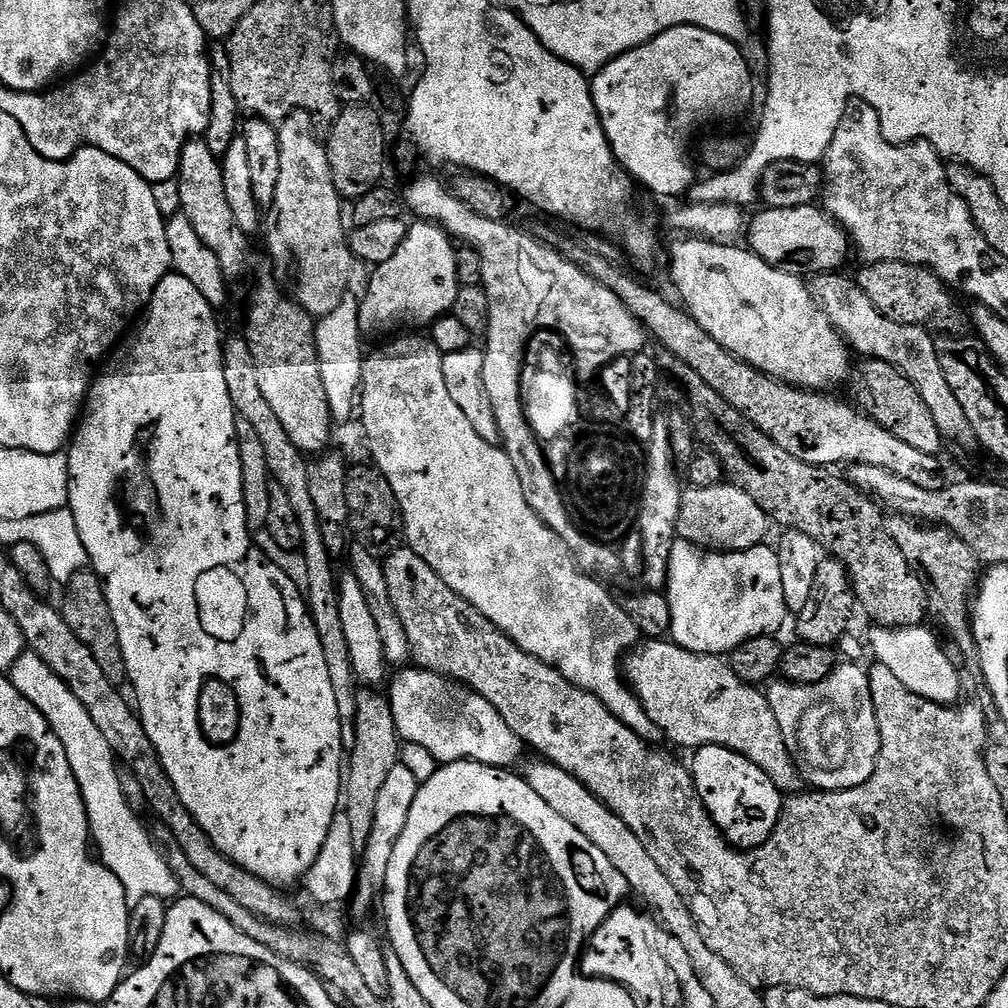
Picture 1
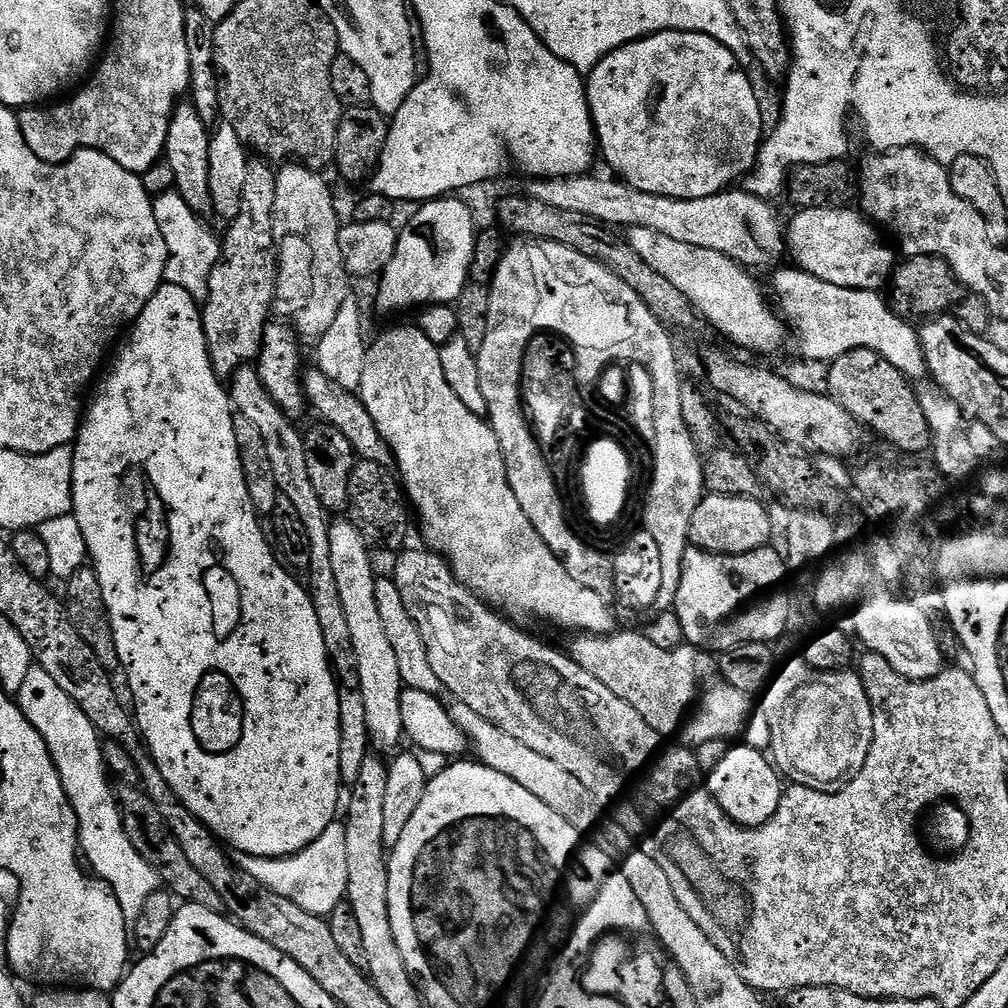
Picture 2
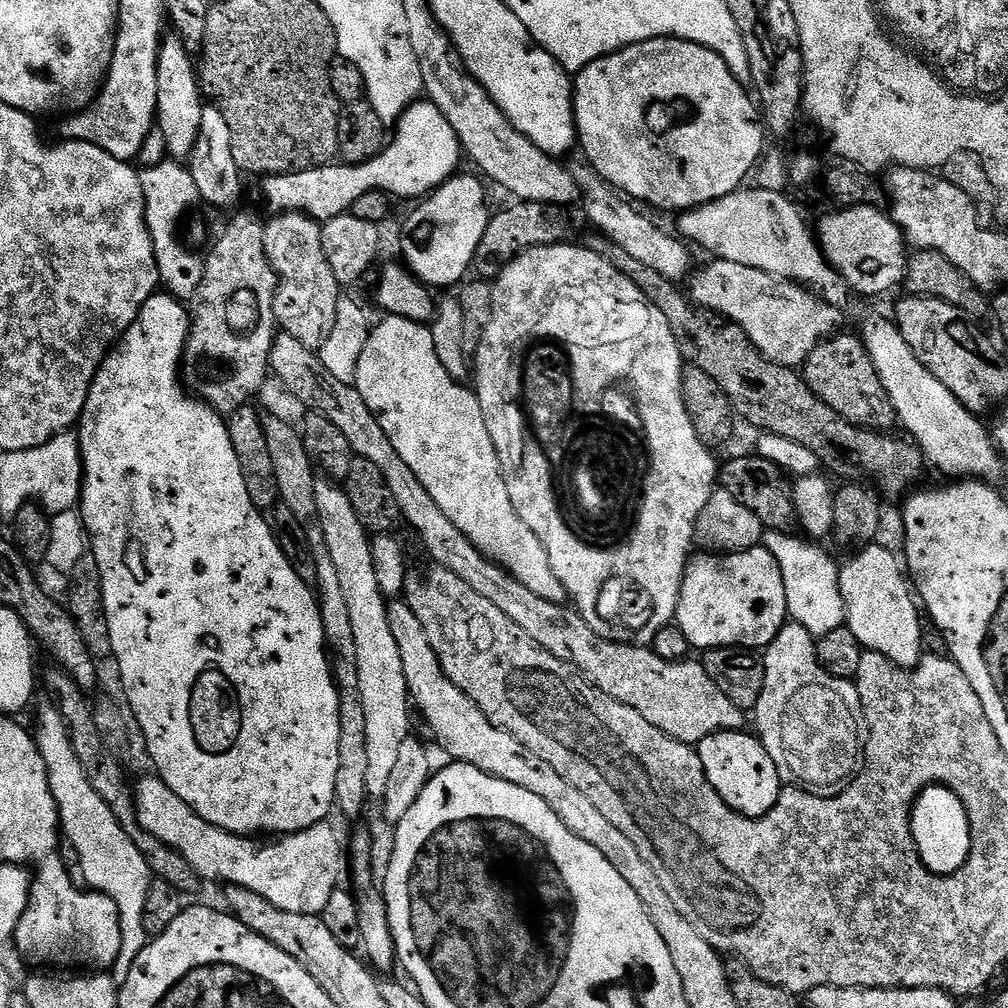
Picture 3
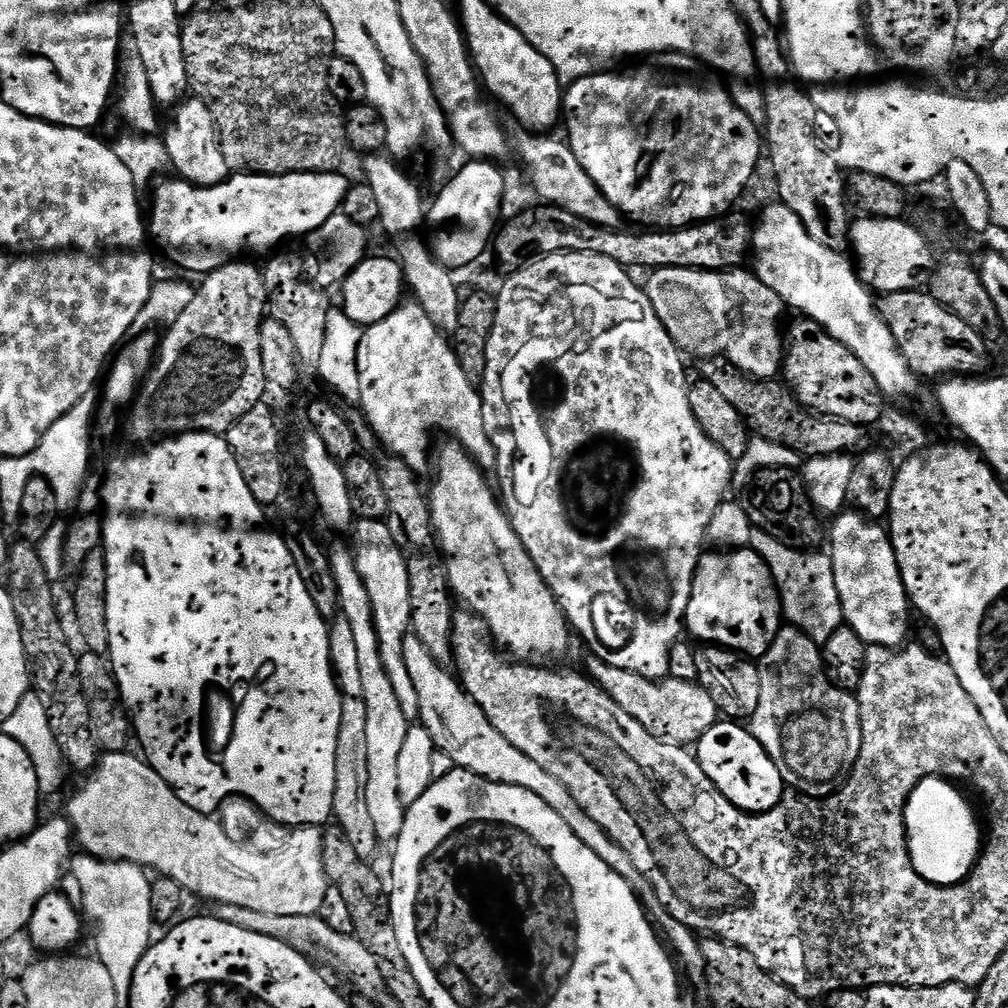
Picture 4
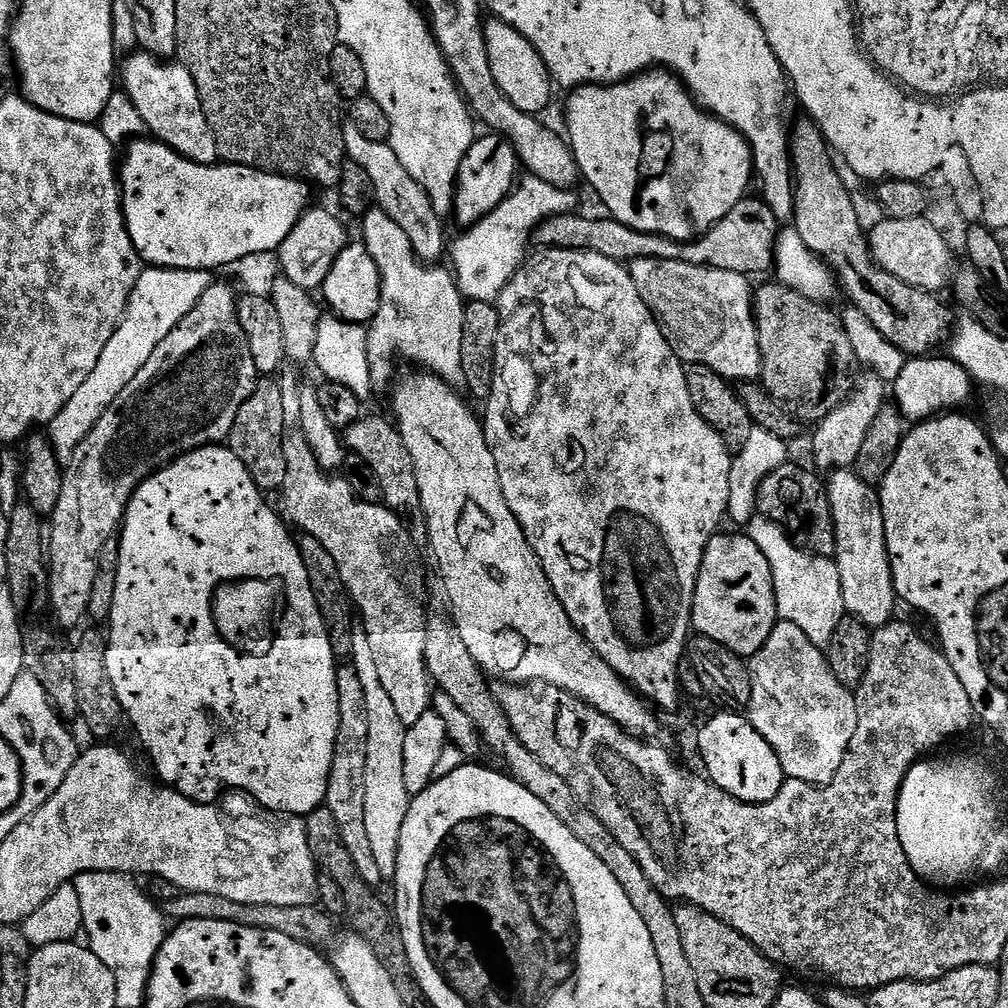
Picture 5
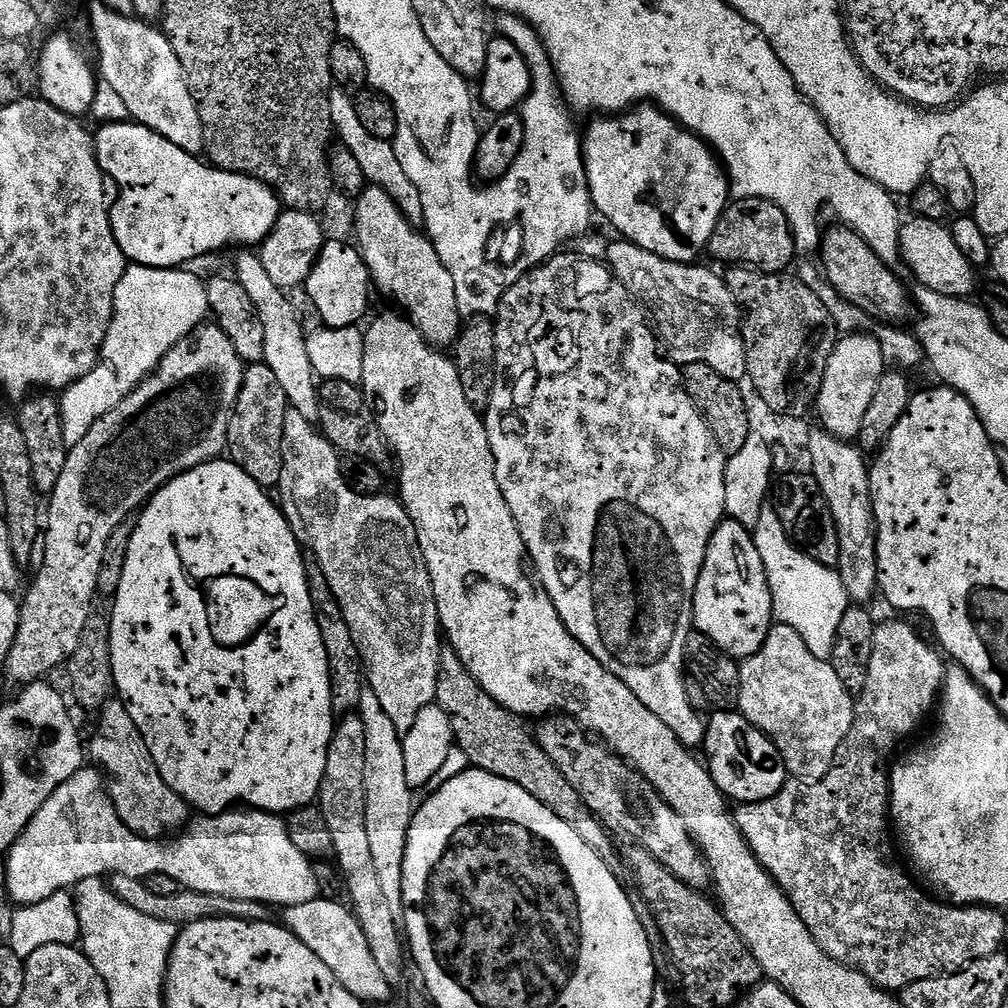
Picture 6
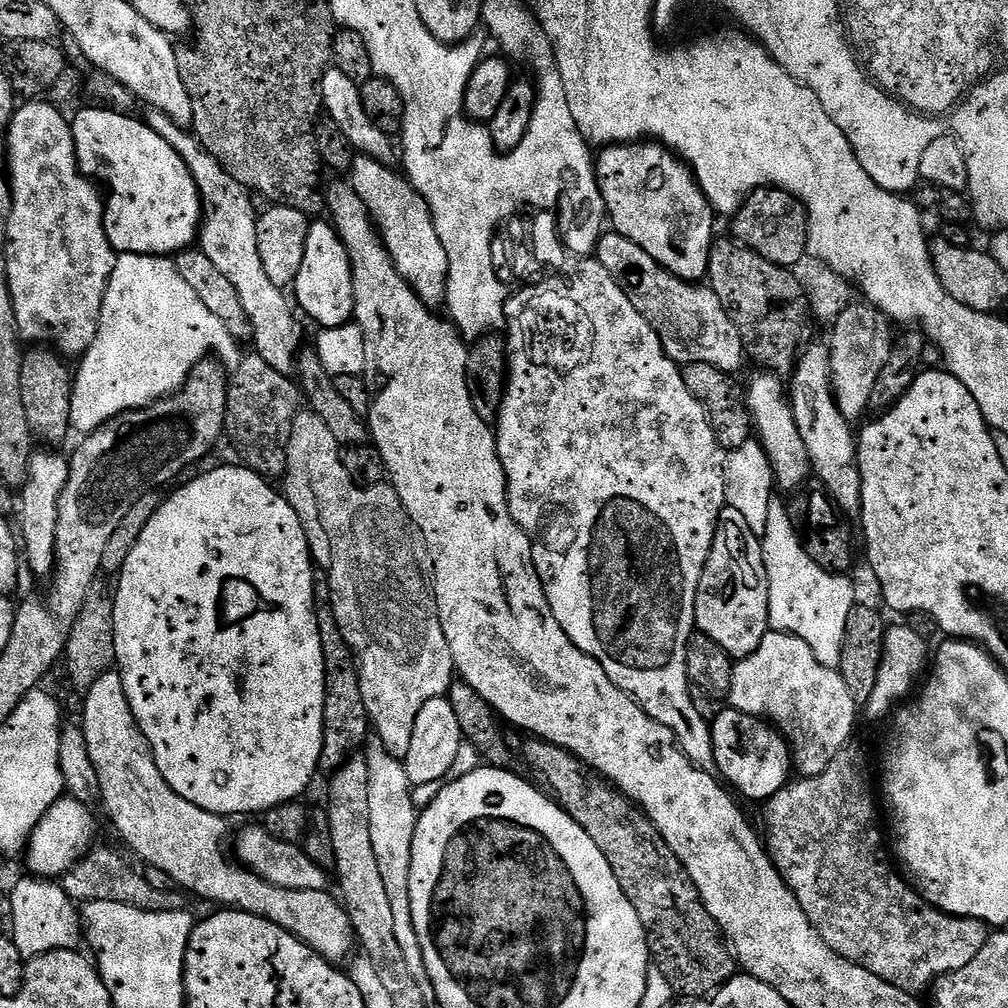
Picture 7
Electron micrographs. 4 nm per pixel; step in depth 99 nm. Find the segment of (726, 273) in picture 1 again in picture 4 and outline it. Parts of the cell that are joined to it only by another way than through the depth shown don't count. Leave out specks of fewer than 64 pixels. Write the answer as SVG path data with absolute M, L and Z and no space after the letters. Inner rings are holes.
M521 131L521 136L514 140L514 152L520 155L524 168L528 171L528 180L539 199L546 204L557 204L562 210L570 210L570 214L578 214L578 218L586 218L586 222L594 222L603 228L620 228L622 213L612 204L610 198L598 188L594 178L582 170L582 162L574 158L574 150L563 139L555 140L552 134L533 134Z

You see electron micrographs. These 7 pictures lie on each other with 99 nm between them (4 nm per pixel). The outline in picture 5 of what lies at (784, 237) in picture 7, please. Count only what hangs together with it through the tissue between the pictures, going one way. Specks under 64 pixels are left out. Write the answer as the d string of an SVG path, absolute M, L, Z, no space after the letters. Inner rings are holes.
M760 198L740 200L730 210L730 214L726 214L726 218L717 222L710 231L687 242L634 230L611 218L591 220L588 216L572 215L576 214L557 214L543 220L536 227L535 243L540 243L541 249L565 248L575 252L602 254L602 258L616 260L625 266L642 258L681 260L694 266L730 270L730 274L742 274L749 278L756 278L759 272L773 271L776 262L776 240L782 231L781 221L776 219L774 210L770 210L770 206Z

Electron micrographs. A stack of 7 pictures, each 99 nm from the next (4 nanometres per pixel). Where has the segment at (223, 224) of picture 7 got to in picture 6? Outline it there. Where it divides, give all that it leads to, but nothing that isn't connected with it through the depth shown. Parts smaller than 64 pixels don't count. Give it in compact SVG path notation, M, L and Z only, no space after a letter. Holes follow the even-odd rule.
M244 250L236 260L236 272L234 278L250 294L250 302L254 302L257 312L260 313L260 321L266 334L266 346L264 347L263 363L274 370L274 375L278 377L278 383L282 390L286 390L286 398L289 405L302 418L313 422L319 421L322 411L322 401L318 387L318 377L312 371L310 354L308 353L308 336L304 328L300 325L300 316L296 313L296 308L287 300L285 289L279 288L271 280L270 274L266 274L266 266L262 266L259 255L252 250Z

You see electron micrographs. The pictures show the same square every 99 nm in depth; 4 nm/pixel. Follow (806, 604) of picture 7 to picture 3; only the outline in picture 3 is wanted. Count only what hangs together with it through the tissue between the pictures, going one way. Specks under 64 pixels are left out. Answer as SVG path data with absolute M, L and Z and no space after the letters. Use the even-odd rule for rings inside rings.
M768 530L763 535L762 544L780 563L785 586L790 590L803 590L807 596L812 596L812 600L816 600L816 638L819 638L830 634L830 630L841 627L846 620L844 599L840 593L840 573L838 564L835 564L822 549L808 548L809 541L797 536Z

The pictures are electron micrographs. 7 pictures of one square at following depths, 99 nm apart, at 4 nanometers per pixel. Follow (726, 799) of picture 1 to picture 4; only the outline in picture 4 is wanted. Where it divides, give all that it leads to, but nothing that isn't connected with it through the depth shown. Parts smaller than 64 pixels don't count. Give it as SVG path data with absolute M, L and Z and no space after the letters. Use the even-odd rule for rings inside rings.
M732 718L721 719L694 745L696 761L706 770L706 778L734 806L744 812L768 812L786 794L786 781L783 774L774 766L770 754L754 738L754 734Z

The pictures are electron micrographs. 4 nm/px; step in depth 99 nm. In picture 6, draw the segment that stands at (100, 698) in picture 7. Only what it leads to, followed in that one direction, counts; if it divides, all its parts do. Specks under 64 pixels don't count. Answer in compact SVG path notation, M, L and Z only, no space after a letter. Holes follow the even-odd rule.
M118 698L110 699L99 710L98 717L100 721L92 732L90 756L97 760L95 763L106 777L114 810L118 810L118 818L122 818L131 832L149 838L164 838L183 829L190 820L190 806L178 793L170 790L170 786L166 786L158 766L154 766L154 758L138 726L134 726L134 718L130 718L123 702ZM317 898L284 908L283 927L290 929L302 943L310 946L310 950L314 950L314 954L318 954L318 958L322 958L322 962L330 966L334 978L338 978L338 982L342 982L342 986L346 986L346 990L350 990L354 998L369 1005L384 1004L394 992L393 985L382 978L382 970L378 970L374 954L370 954L370 942L366 942L366 934L362 934L362 926L351 907L347 903L340 903L339 899Z

